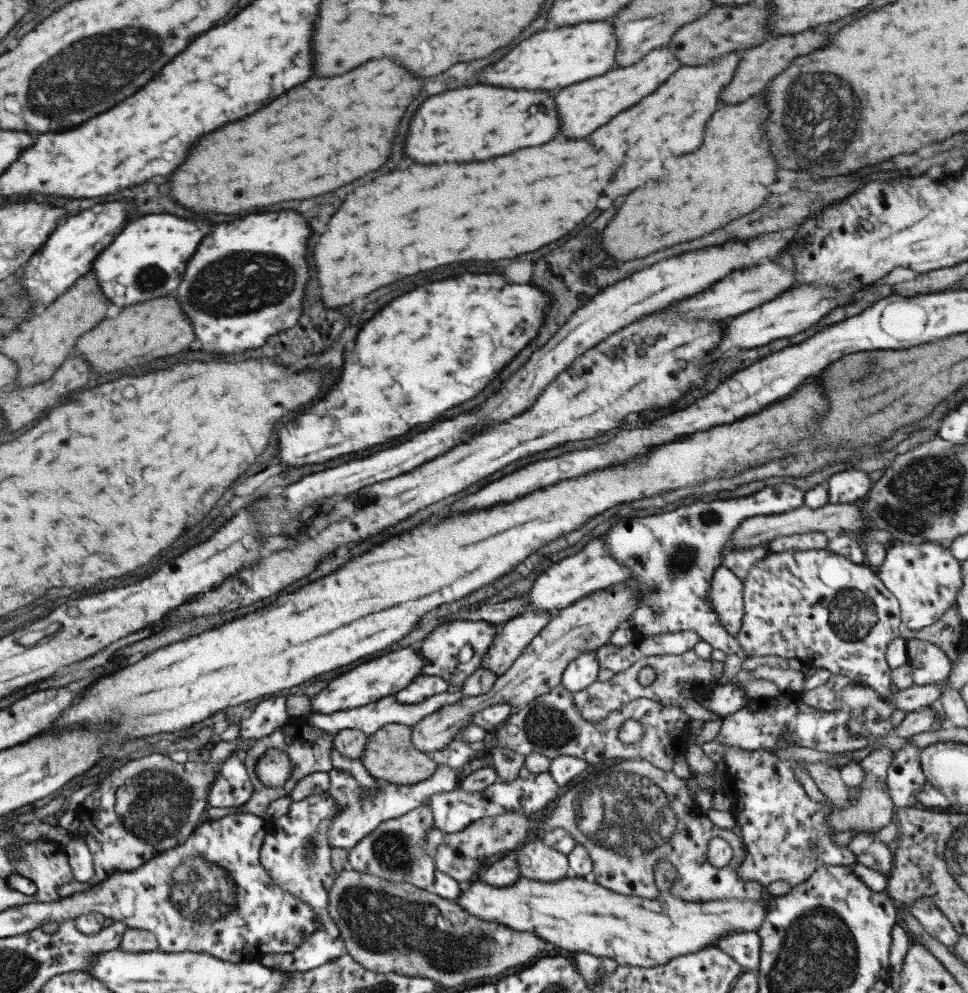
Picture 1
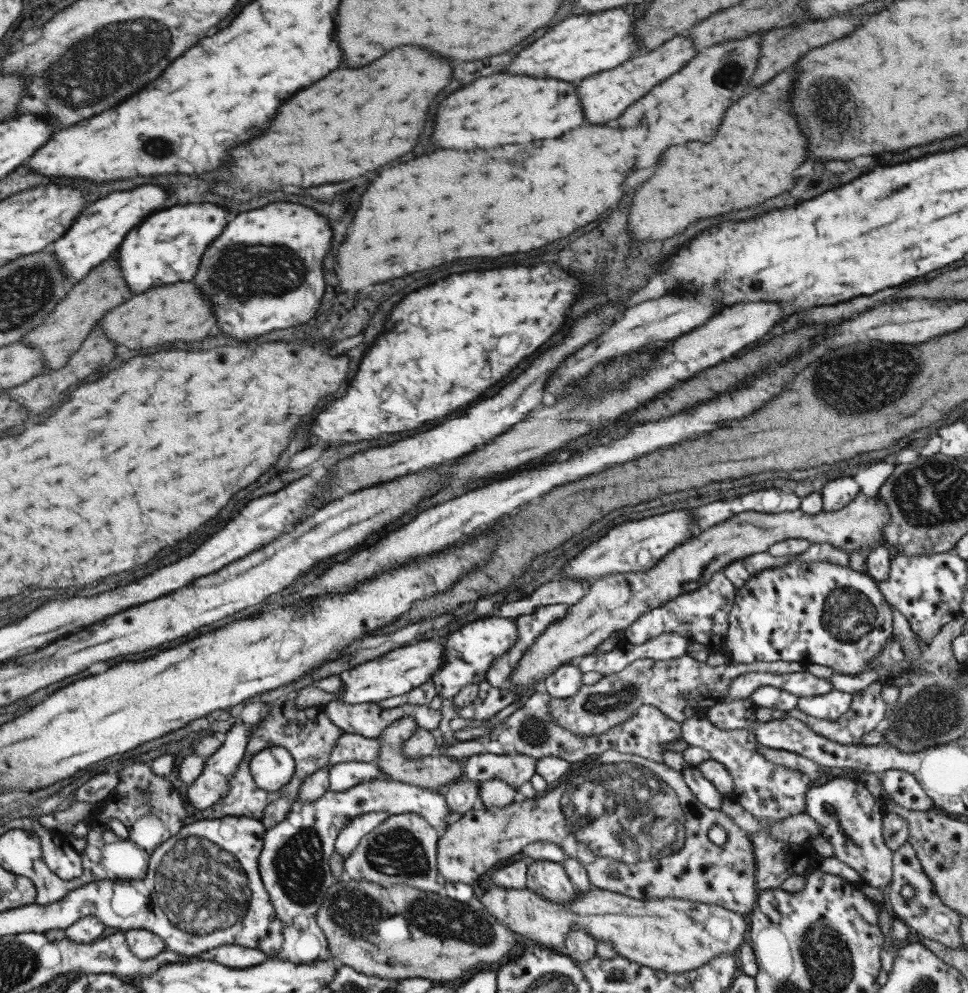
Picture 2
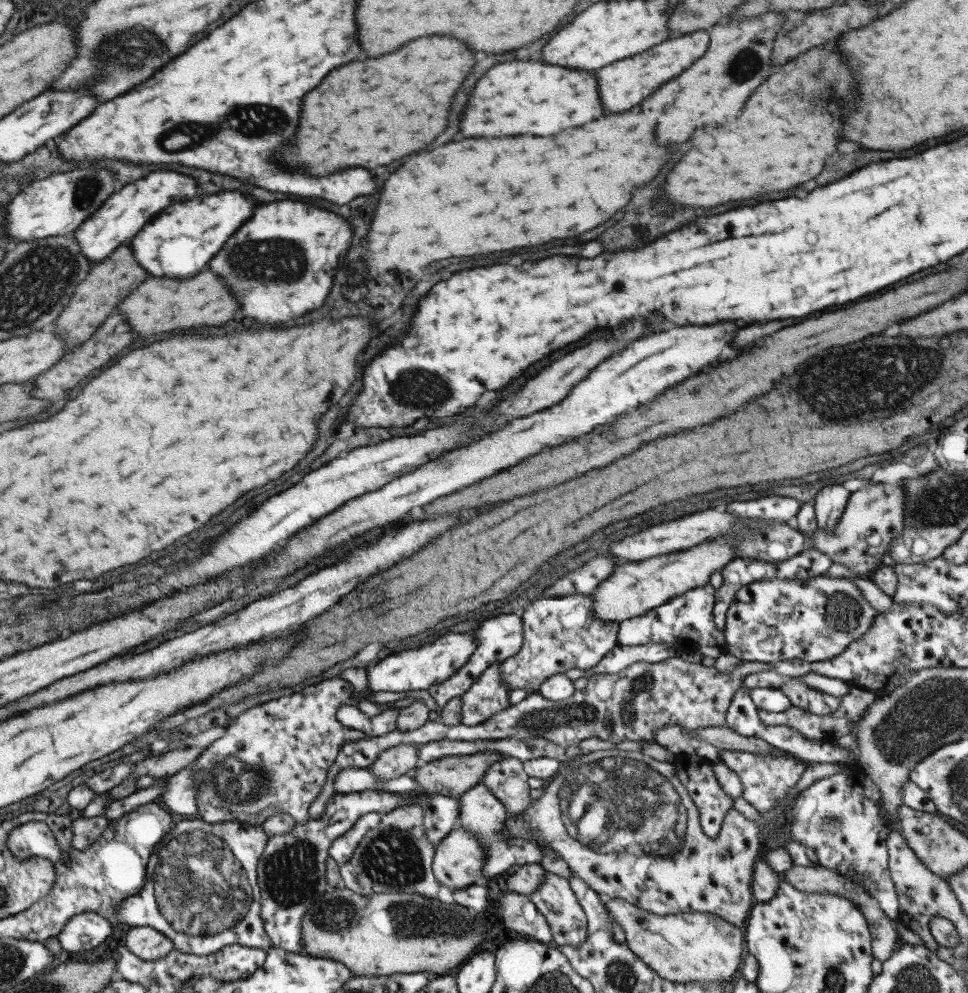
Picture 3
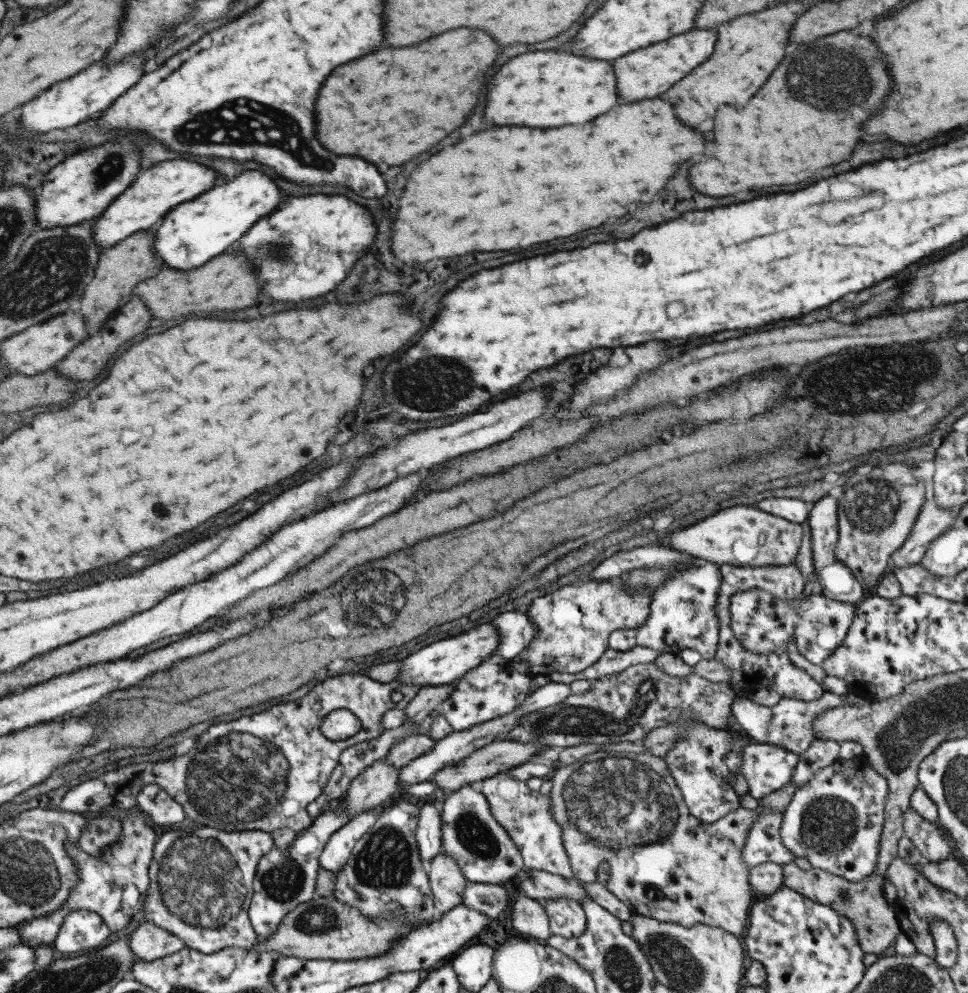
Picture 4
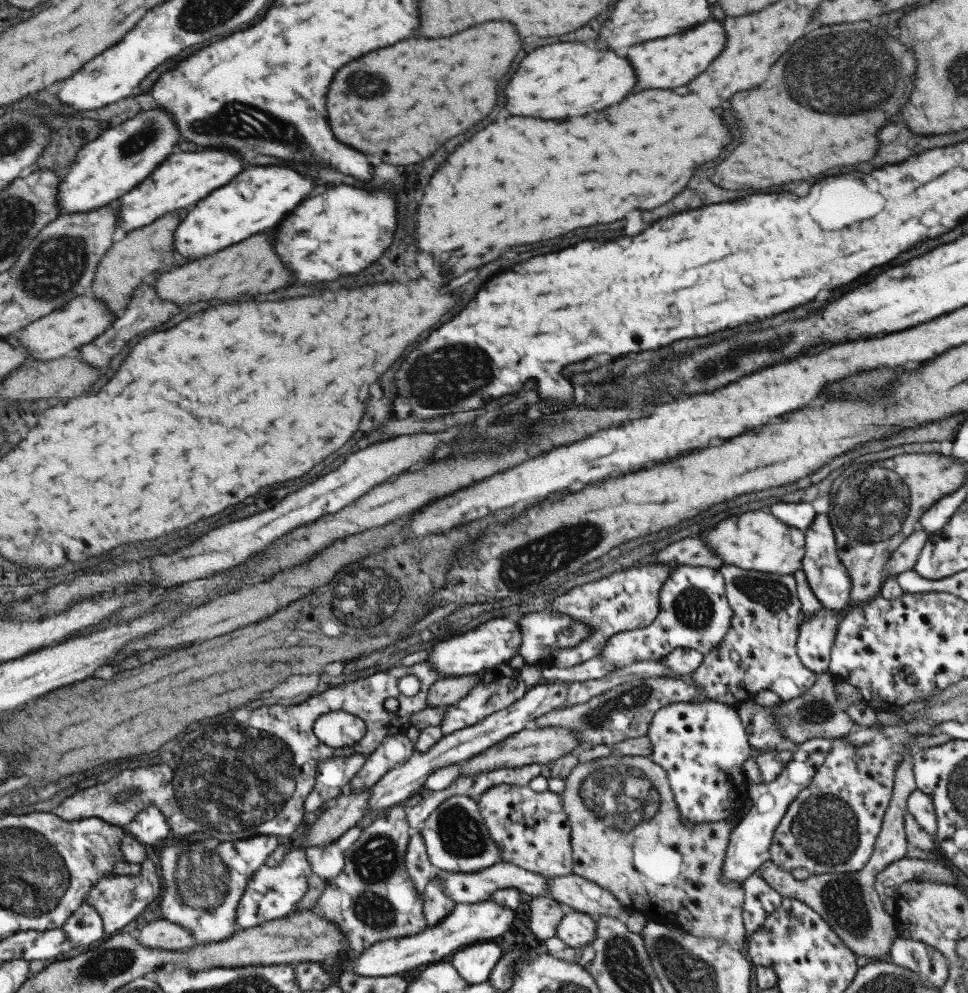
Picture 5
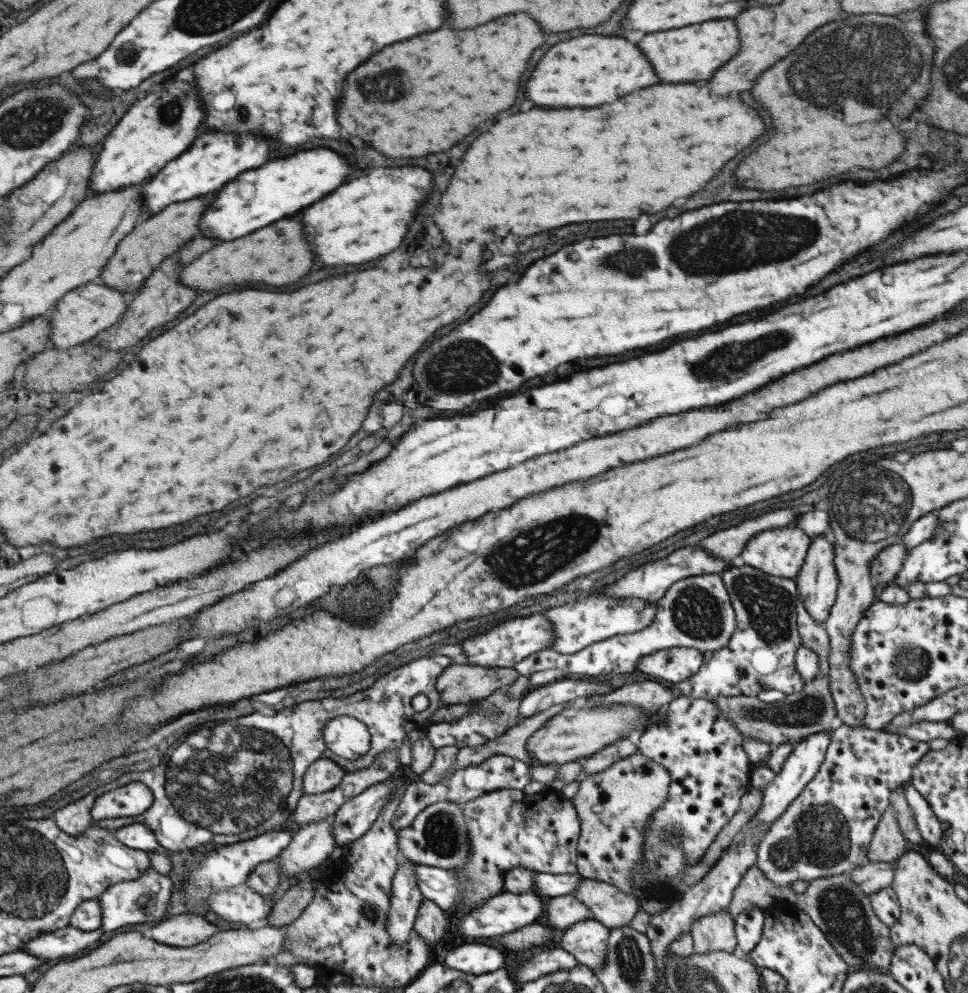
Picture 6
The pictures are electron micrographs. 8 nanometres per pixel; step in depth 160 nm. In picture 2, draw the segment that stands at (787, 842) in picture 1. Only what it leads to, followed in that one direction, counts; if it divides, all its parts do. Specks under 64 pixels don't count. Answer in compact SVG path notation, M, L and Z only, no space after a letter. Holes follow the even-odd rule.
M704 716L685 719L680 723L680 733L681 739L688 745L706 750L709 759L722 764L732 778L732 792L736 794L736 802L761 825L766 822L779 823L804 812L804 798L806 790L811 786L810 778L802 772L765 760L756 749L759 744L751 731L721 730ZM756 834L749 836L754 857L754 882L758 892L780 889L781 883L793 875L805 876L815 871L820 857L815 850L808 845L800 844L795 848L794 844L786 844L776 838L769 838L769 834Z

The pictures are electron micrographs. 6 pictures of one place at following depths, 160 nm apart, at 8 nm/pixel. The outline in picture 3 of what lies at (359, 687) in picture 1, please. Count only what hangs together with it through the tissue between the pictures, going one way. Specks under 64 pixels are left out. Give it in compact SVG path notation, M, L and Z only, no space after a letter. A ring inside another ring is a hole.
M455 633L441 636L437 640L415 649L392 653L377 660L366 668L366 686L372 692L405 692L425 690L440 684L461 668L476 649L477 643L472 634Z

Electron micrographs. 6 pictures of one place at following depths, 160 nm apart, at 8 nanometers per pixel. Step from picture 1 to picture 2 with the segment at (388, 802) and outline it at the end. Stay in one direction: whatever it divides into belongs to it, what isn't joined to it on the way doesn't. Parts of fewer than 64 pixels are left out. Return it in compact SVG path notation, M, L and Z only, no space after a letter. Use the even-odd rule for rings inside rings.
M339 762L328 768L328 790L343 792L362 781L386 780L374 762ZM366 812L346 822L334 840L334 852L345 859L357 847L361 838L373 831L381 822L387 820L386 812Z

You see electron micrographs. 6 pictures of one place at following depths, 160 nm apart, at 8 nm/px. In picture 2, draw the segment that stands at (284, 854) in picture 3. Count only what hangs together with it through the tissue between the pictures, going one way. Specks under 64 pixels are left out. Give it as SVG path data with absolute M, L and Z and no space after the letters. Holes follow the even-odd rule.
M388 779L362 781L343 792L327 789L313 802L293 802L283 821L266 830L258 857L261 883L270 896L269 903L276 918L282 924L283 942L273 958L293 964L313 964L331 959L326 938L314 920L315 913L323 903L329 886L337 881L328 866L337 834L346 822L366 812L386 812L387 815L415 813L433 829L447 826L460 817L448 810L441 790L431 791Z

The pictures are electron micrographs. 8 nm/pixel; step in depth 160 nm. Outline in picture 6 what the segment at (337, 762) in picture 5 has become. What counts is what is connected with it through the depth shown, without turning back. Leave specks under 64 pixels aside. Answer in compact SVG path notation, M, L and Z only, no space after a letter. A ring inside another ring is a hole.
M329 759L315 760L302 776L302 794L319 794L331 790L339 784L343 774L343 769Z

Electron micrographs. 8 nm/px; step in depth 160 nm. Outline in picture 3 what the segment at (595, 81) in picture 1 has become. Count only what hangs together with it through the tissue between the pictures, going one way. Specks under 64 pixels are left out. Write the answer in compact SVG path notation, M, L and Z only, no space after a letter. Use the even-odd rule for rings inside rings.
M706 30L679 34L675 38L671 36L669 40L663 40L661 44L657 44L637 56L617 60L605 68L599 68L595 72L595 80L597 80L599 98L603 102L601 104L603 110L605 112L623 112L623 110L629 110L631 106L639 104L655 88L659 88L667 80L675 78L679 72L689 68L689 64L693 64L697 58L701 58L701 54L707 50L709 39Z

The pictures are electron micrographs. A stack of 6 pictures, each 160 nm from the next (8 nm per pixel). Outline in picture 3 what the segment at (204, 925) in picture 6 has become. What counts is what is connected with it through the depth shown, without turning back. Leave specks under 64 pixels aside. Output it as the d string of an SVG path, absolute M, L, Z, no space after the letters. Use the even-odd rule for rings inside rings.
M130 927L125 934L125 947L143 961L161 959L174 948L172 942L153 927Z

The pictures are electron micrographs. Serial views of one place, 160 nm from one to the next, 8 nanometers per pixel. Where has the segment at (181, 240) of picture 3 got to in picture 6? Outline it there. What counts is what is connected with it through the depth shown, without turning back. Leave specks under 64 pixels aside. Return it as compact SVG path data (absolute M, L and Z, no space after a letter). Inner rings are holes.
M315 148L291 154L287 158L277 158L263 164L261 170L249 170L225 184L213 204L203 212L199 220L199 235L213 234L217 240L233 240L245 236L257 228L263 228L283 216L289 216L329 194L337 188L353 168L347 156L335 154L329 148Z

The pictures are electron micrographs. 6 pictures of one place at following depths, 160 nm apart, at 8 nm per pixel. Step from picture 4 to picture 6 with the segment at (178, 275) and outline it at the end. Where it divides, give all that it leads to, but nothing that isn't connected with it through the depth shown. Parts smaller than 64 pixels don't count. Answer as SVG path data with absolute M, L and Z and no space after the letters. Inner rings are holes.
M289 218L289 220L277 220L237 240L215 242L213 248L200 254L181 269L178 281L198 292L221 288L227 284L247 282L283 286L305 276L311 266L313 266L313 250L309 248L309 242L301 232L301 220Z

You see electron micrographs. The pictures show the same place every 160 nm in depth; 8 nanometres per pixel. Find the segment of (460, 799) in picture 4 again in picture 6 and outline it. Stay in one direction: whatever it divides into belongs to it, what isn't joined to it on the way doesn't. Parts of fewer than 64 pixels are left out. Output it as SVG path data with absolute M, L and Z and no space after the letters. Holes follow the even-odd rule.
M443 801L426 806L415 816L412 826L395 830L397 849L407 861L413 861L415 865L427 865L445 870L463 868L467 864L471 850L465 820L460 805L454 802Z

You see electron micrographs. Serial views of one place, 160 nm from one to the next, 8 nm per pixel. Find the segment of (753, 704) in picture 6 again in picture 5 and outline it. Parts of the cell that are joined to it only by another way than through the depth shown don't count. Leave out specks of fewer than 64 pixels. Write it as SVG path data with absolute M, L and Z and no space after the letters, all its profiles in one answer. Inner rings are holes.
M828 670L816 675L815 682L798 697L774 705L770 714L780 733L795 744L815 738L834 739L847 735L855 724L848 718L842 706L837 702L836 692L832 689L835 676Z

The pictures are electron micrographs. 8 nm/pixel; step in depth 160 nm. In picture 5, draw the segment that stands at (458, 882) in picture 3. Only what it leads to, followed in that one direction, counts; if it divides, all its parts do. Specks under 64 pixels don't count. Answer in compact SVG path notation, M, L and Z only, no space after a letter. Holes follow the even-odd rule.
M439 871L429 880L423 889L422 913L427 926L440 923L452 910L455 904L443 891L439 881Z

